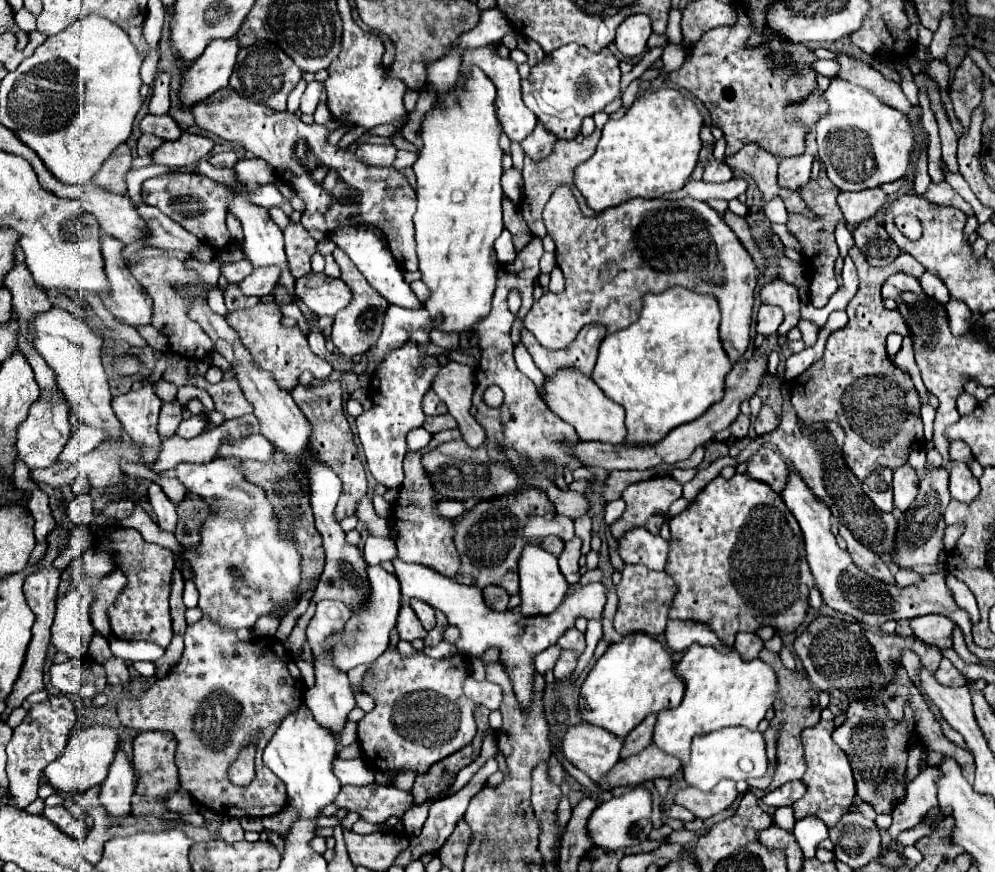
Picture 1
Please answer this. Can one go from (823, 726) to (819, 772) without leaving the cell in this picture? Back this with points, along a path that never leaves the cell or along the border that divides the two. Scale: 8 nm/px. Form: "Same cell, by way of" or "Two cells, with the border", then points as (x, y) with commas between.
Same cell, by way of (816, 768)

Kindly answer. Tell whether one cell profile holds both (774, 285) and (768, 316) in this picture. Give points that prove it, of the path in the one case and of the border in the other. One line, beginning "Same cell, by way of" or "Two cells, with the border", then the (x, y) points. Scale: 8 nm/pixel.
Two cells, with the border (763, 303), (779, 306), (783, 310), (783, 322), (782, 324), (780, 324), (780, 327), (778, 328), (777, 335)

